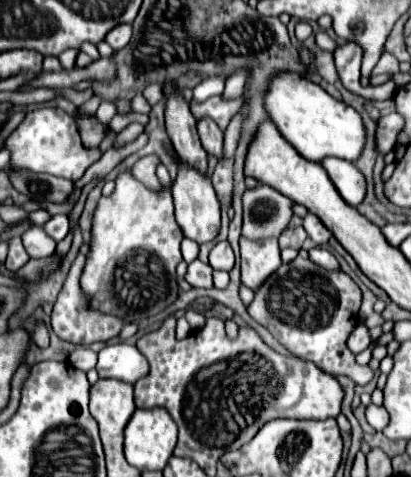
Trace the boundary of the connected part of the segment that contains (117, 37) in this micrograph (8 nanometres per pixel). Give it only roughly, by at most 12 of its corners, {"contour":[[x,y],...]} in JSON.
{"contour":[[132,24],[116,26],[106,34],[114,50],[122,50],[132,38]]}

